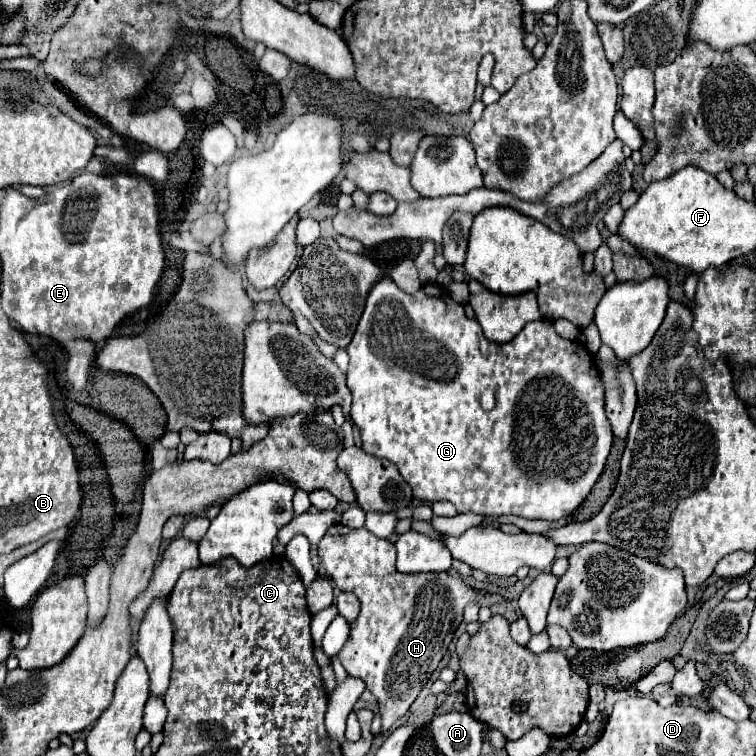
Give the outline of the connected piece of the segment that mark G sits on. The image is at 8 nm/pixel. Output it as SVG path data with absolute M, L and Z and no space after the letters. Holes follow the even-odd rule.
M386 277L378 281L366 301L366 309L360 317L360 323L356 327L356 333L352 337L352 343L348 345L350 365L348 365L348 389L352 391L352 411L350 419L356 427L360 427L362 435L362 449L374 457L392 461L406 483L412 487L414 497L422 501L438 501L448 499L456 505L458 513L474 511L488 517L500 517L500 515L518 515L526 519L542 519L542 521L558 521L562 517L568 517L588 495L588 491L594 487L598 477L604 471L606 457L612 447L612 431L610 423L606 419L604 411L604 387L598 379L596 365L588 349L578 341L568 341L556 335L552 321L538 319L528 323L512 341L508 343L492 343L484 337L482 327L476 319L468 319L464 315L464 305L454 303L448 297L448 291L438 289L434 291L434 283L424 285L416 295L408 295L396 287L396 283ZM492 387L496 393L496 407L492 411L484 411L480 407L480 393Z

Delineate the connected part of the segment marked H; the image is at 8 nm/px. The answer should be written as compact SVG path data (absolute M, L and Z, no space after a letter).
M332 525L328 533L322 537L318 545L318 557L322 571L326 577L340 589L354 593L362 607L360 615L354 623L350 623L350 637L348 643L340 649L338 657L348 675L358 677L366 683L366 689L378 699L382 729L380 733L388 731L400 717L406 715L414 699L418 697L420 689L426 685L430 675L436 671L440 659L444 657L456 627L462 623L462 611L468 603L478 603L480 607L492 607L496 603L504 603L500 595L488 595L468 587L460 577L450 573L420 573L420 575L404 575L396 569L396 547L388 539L380 539L372 535L366 527L344 527Z

